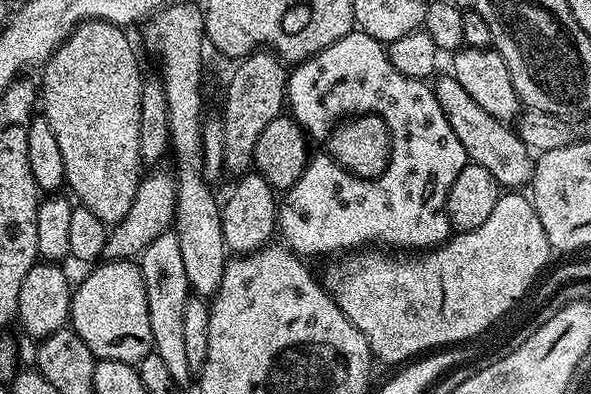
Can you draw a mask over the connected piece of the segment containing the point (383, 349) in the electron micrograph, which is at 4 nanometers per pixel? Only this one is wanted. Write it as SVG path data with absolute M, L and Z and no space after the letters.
M501 193L494 204L494 212L490 212L490 216L486 216L486 221L478 224L478 228L453 233L448 241L442 243L442 245L413 257L416 258L413 262L403 262L402 259L395 258L395 256L392 255L395 253L385 252L380 248L364 248L359 252L352 252L347 256L341 257L339 259L341 262L333 268L332 274L323 275L322 285L324 289L331 294L332 299L338 304L338 308L342 308L344 315L355 324L358 332L362 332L362 336L366 336L366 340L372 349L373 359L380 361L381 358L384 362L400 362L396 364L404 364L409 360L415 360L427 355L429 352L436 352L441 348L455 347L457 344L460 344L456 342L464 342L467 338L476 338L483 330L490 329L528 289L530 289L530 291L533 289L534 283L545 273L544 265L547 264L548 257L553 257L554 251L548 242L546 228L542 228L542 220L538 220L538 212L532 206L531 197L524 195L523 198L520 194L523 193Z

